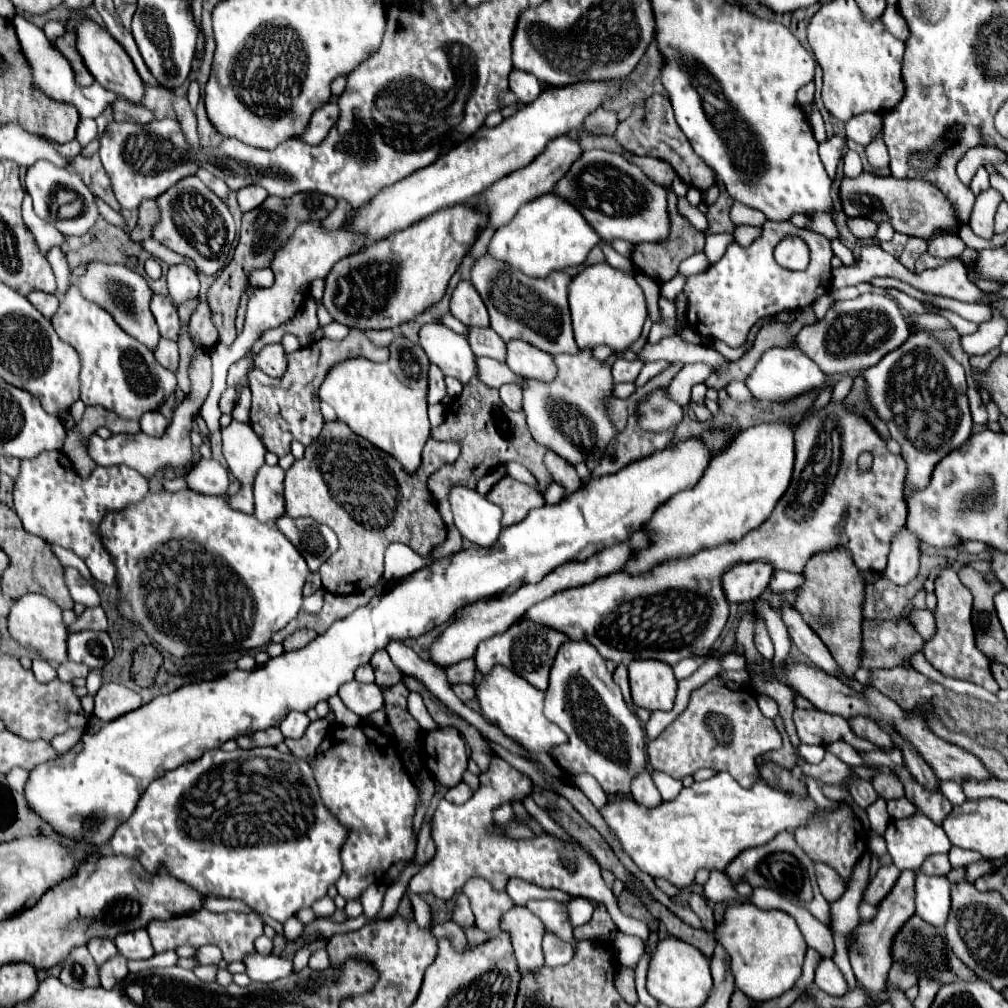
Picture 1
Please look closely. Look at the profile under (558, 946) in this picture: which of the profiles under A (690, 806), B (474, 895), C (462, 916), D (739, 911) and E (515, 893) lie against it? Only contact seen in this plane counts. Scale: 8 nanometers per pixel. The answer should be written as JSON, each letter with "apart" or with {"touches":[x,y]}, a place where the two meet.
{"A":"apart","B":"apart","C":"apart","D":"apart","E":"apart"}

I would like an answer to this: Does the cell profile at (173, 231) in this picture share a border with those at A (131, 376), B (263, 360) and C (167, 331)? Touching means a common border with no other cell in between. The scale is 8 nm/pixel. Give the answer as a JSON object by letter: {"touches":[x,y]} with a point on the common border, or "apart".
{"A":"apart","B":"apart","C":"apart"}

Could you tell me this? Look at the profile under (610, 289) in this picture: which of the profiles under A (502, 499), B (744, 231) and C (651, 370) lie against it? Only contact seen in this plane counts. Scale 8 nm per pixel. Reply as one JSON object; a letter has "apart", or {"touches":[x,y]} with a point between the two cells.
{"A":"apart","B":"apart","C":"apart"}

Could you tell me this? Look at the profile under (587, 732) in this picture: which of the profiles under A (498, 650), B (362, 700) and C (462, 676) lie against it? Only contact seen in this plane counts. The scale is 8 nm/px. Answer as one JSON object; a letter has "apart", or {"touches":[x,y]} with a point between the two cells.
{"A":{"touches":[552,663]},"B":"apart","C":"apart"}

